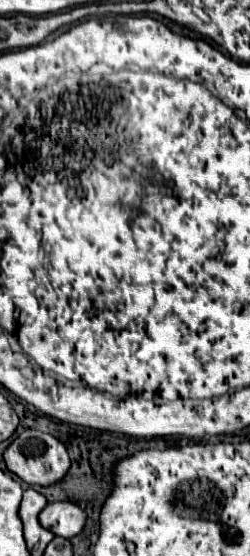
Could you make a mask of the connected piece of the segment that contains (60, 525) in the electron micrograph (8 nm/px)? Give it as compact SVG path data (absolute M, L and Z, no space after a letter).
M56 501L56 503L48 503L38 519L42 527L54 531L60 537L70 539L84 529L88 515L80 505L72 501Z

